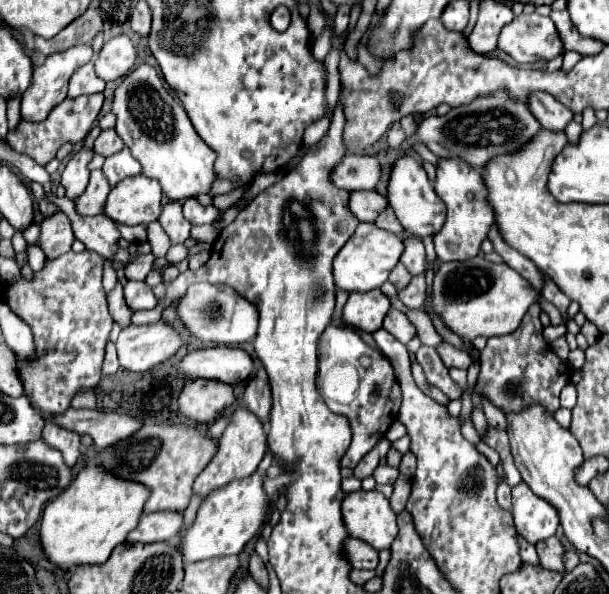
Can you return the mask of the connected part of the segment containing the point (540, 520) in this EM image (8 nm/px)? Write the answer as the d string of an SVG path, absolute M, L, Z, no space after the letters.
M525 482L511 488L511 492L517 534L521 534L527 542L537 544L539 540L545 540L557 532L559 520L553 504L545 504L545 500L533 496L533 492L529 492L529 486Z

